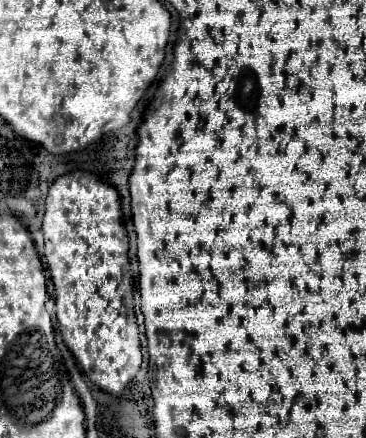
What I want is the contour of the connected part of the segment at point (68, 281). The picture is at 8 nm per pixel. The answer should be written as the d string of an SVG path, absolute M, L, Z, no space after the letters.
M73 171L59 177L47 195L43 215L45 259L55 283L55 305L59 331L65 345L77 359L83 373L99 389L111 395L121 395L125 385L139 373L142 364L139 329L135 323L134 279L129 273L129 237L121 223L121 201L113 185L99 181L85 171Z

